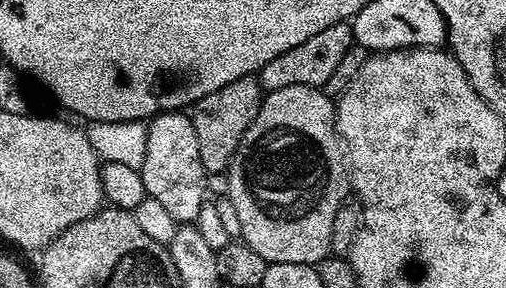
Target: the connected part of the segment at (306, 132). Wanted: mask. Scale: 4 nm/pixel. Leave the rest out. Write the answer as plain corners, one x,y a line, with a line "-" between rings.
308,85
269,92
224,178
240,220
241,242
260,253
267,265
316,265
327,258
336,209
352,191
344,144
338,136
335,100
323,88

